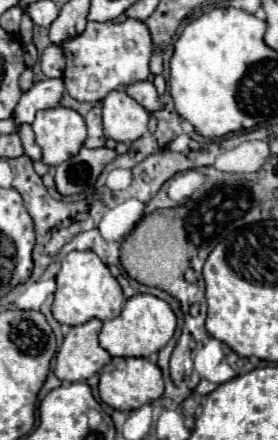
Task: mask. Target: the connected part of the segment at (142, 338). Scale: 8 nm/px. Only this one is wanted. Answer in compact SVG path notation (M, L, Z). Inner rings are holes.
M134 295L126 301L126 307L116 319L104 321L100 331L100 347L112 357L150 357L158 353L174 335L176 315L170 305L154 295Z

